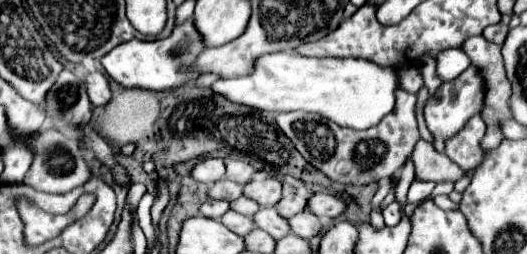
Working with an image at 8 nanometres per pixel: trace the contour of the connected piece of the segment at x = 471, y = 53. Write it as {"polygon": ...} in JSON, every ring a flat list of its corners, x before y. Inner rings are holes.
{"polygon":[[473,36,469,40,463,42,461,50,469,56,471,66,475,66,481,72,481,78,485,82,485,98,483,98,483,108,481,108,481,118,485,120,486,133,480,143,484,151,493,150,499,146,499,142,503,140,503,132,501,132,501,124,505,120,511,120,511,110,509,110,509,80,505,76,505,68,503,68,503,58,501,58,501,46,487,42,483,36]]}

